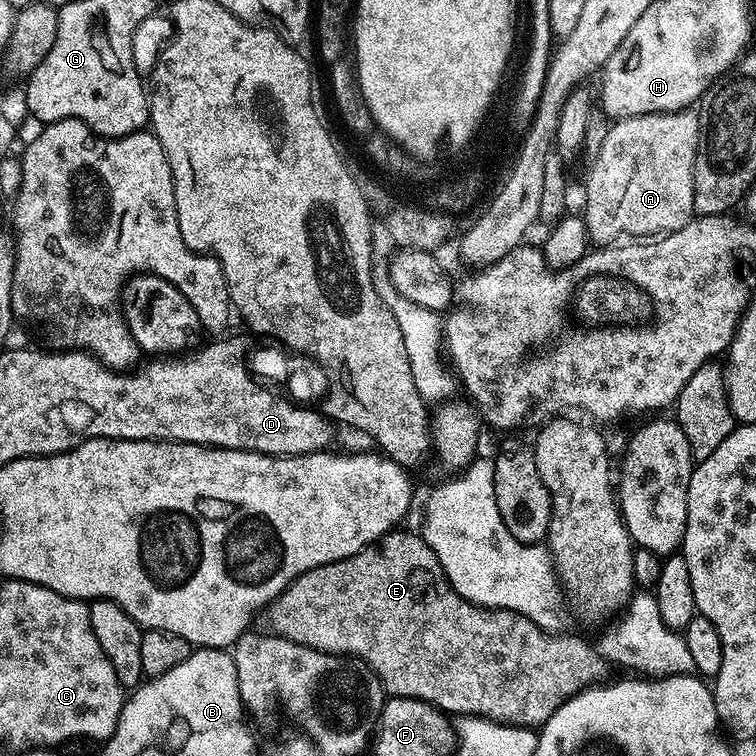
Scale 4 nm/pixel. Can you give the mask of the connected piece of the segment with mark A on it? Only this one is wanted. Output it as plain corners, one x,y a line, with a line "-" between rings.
691,107
679,112
655,112
617,120
609,127
596,160
591,161
588,185
584,188
582,215
593,245
608,246
619,241
623,232
649,232
649,237
677,232
686,226
694,213
694,162
698,150
699,111

